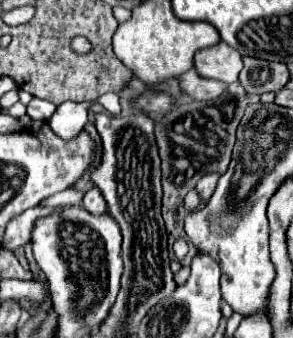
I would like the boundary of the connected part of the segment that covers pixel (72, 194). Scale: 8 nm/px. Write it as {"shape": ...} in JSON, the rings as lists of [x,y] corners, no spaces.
{"shape":[[[72,187],[54,194],[43,200],[39,206],[41,207],[57,207],[68,205],[81,205],[84,193],[74,190]]]}

